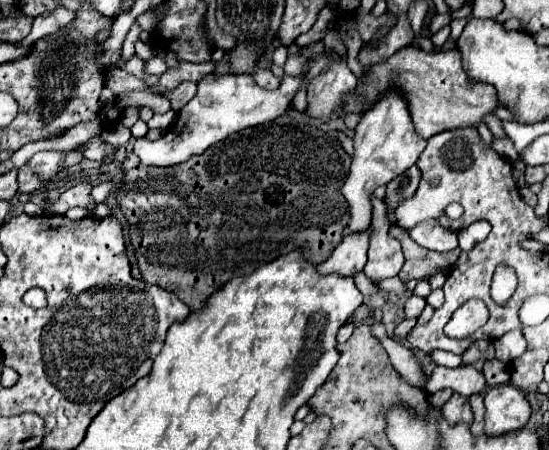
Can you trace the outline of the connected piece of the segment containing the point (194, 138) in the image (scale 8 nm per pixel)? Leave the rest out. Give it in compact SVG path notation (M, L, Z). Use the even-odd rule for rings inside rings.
M319 54L319 56L311 62L305 80L285 76L285 78L281 80L281 86L279 86L277 90L265 90L265 88L257 86L257 82L255 82L253 76L249 76L249 74L237 74L237 76L235 76L235 74L223 74L223 76L211 74L211 76L203 78L201 82L197 82L197 94L195 94L195 98L189 100L187 106L183 106L183 110L179 110L177 122L171 126L171 130L167 130L159 140L139 138L139 140L135 142L135 146L133 146L133 152L141 158L141 164L145 164L145 166L175 166L175 164L187 162L191 156L203 154L209 146L213 146L213 144L225 140L225 138L231 136L231 134L237 134L237 132L241 132L241 130L245 130L245 128L261 126L261 124L265 124L265 122L271 122L271 120L283 116L285 110L287 110L287 106L289 106L289 102L293 100L295 92L297 92L301 86L307 86L309 80L311 80L313 76L317 76L317 74L323 70L323 66L329 66L329 62L333 62L333 56L329 56L329 54Z

